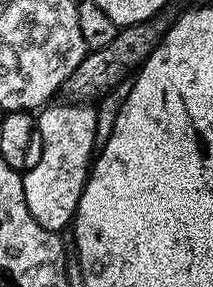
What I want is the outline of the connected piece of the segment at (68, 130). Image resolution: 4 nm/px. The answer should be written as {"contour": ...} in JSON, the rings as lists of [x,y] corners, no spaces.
{"contour":[[[49,103],[39,110],[36,117],[36,132],[38,134],[38,153],[40,158],[33,160],[27,166],[23,174],[24,190],[26,191],[26,207],[30,207],[30,215],[42,223],[51,233],[60,233],[71,226],[75,216],[76,208],[80,202],[80,196],[84,190],[84,184],[88,181],[90,162],[94,154],[94,131],[96,121],[96,109],[88,103],[63,103],[56,105]]]}

